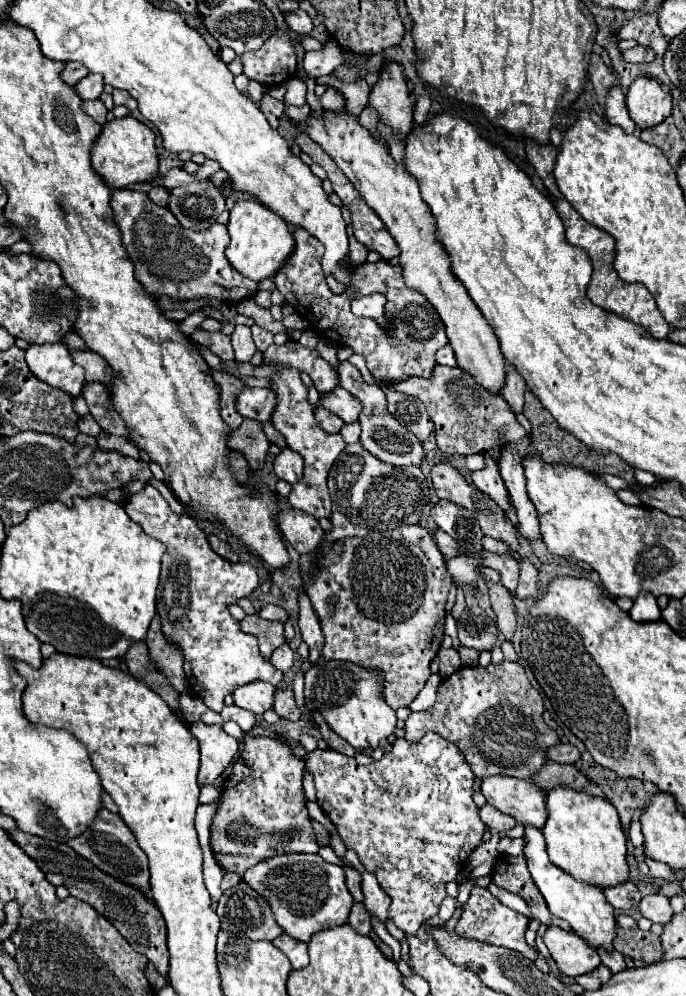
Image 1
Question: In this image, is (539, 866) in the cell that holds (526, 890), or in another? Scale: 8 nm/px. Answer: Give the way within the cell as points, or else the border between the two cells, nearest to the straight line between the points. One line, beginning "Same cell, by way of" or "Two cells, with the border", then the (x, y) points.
Two cells, with the border (523, 855), (527, 860), (533, 883), (540, 891), (541, 897), (544, 897), (548, 910), (554, 916), (565, 920), (570, 925), (571, 931)

